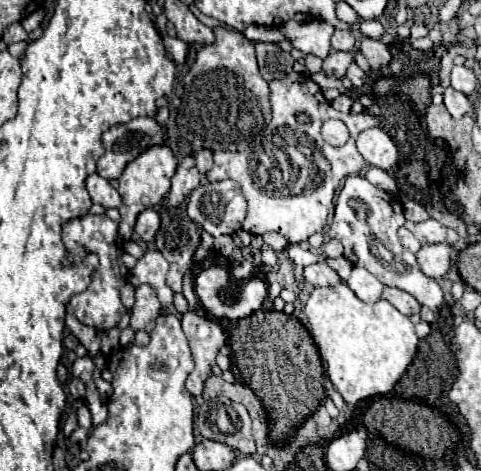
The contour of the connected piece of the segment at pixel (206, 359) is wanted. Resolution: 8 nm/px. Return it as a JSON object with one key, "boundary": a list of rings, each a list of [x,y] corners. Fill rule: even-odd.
{"boundary":[[[194,311],[182,315],[182,329],[190,341],[194,368],[188,376],[185,386],[187,391],[197,397],[202,394],[204,383],[212,373],[212,366],[216,363],[216,353],[220,345],[224,345],[222,329]]]}

